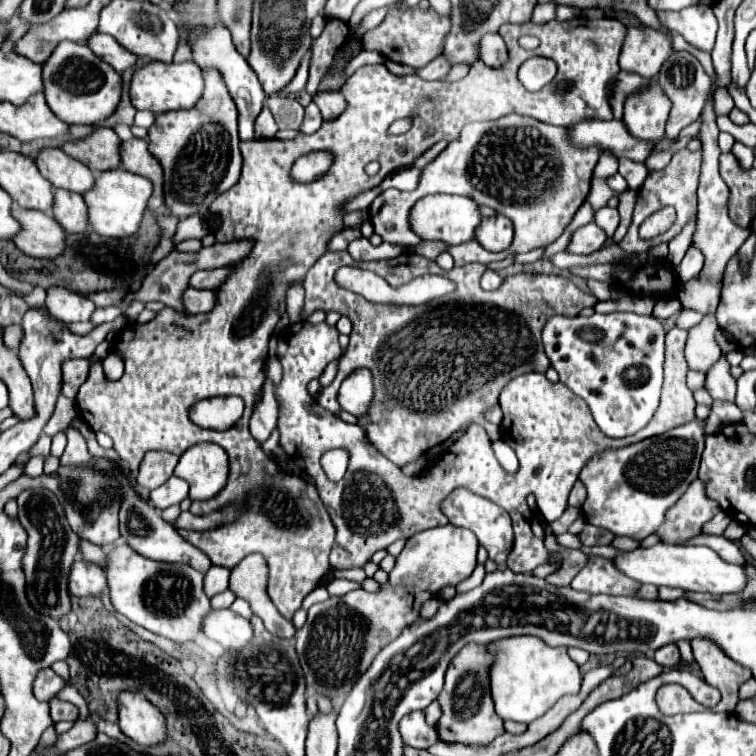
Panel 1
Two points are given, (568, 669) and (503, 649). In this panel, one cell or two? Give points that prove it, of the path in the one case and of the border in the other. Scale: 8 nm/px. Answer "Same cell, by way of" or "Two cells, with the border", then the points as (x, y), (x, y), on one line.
Same cell, by way of (536, 670)

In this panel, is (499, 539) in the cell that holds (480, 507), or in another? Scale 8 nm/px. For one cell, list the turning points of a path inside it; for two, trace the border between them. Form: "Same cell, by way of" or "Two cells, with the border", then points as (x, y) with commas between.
Same cell, by way of (484, 526)

